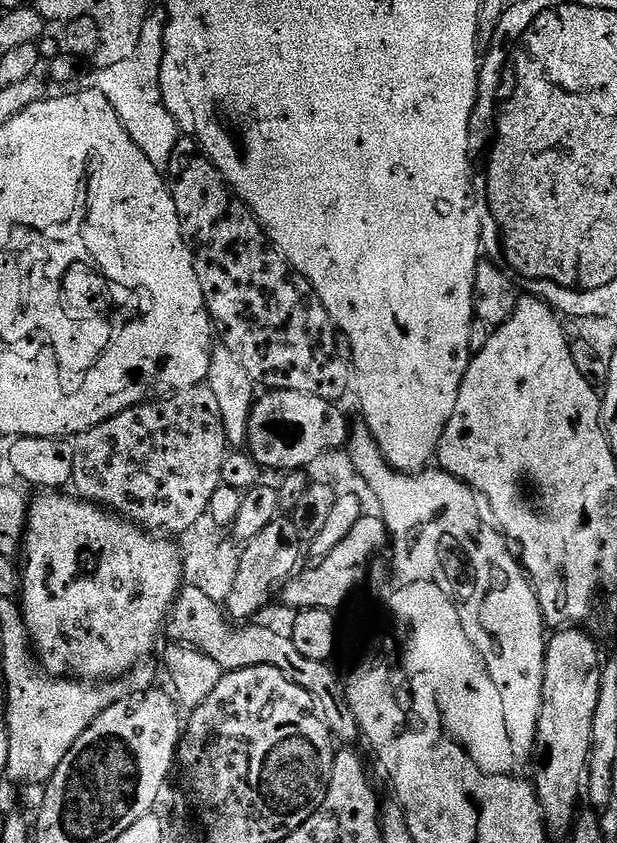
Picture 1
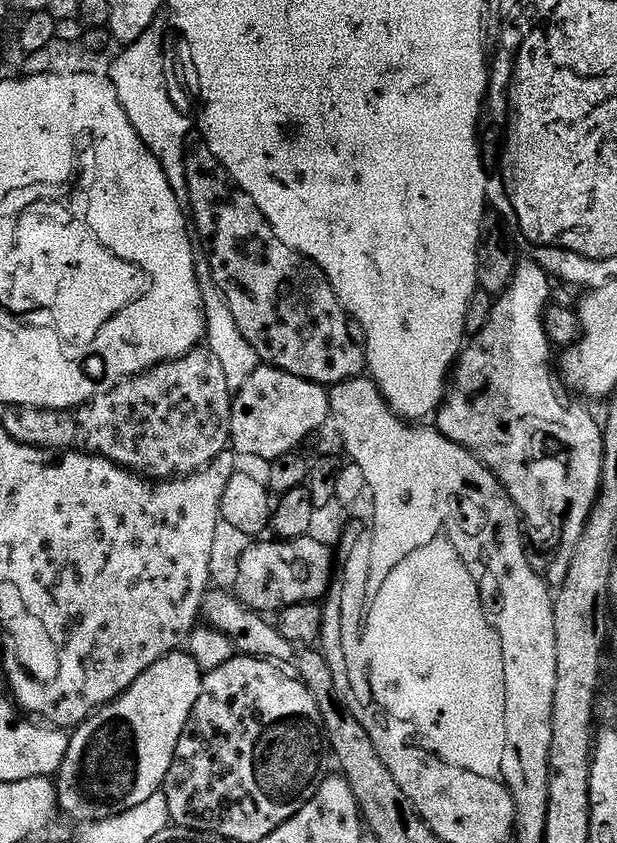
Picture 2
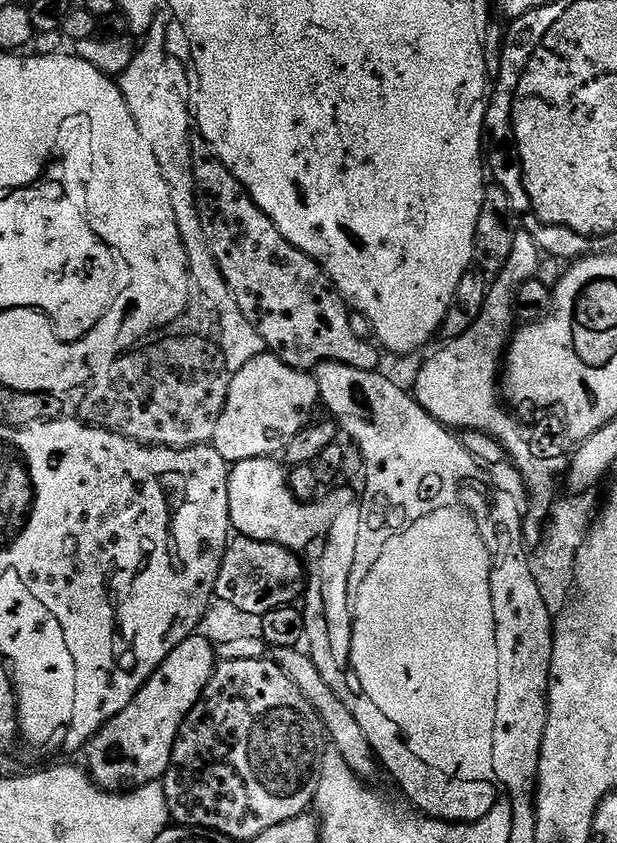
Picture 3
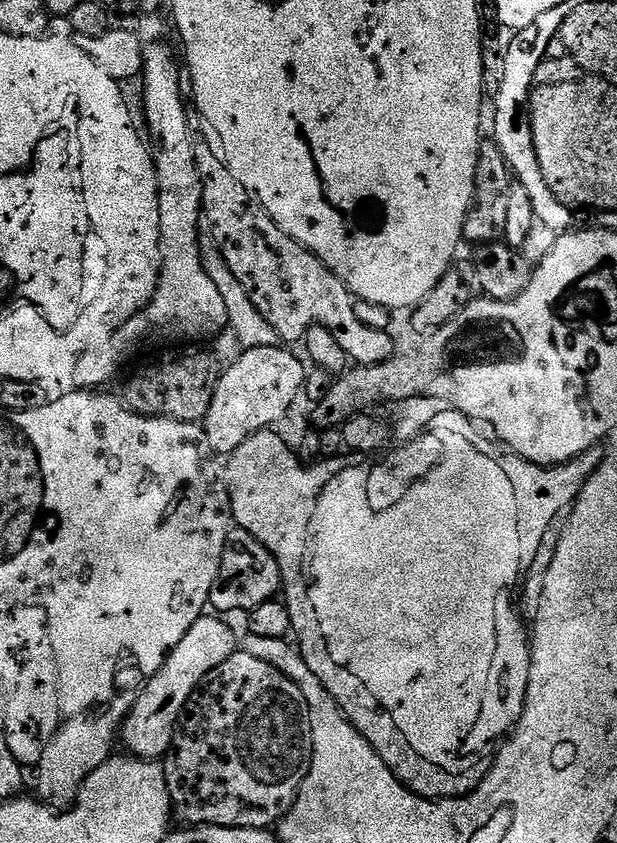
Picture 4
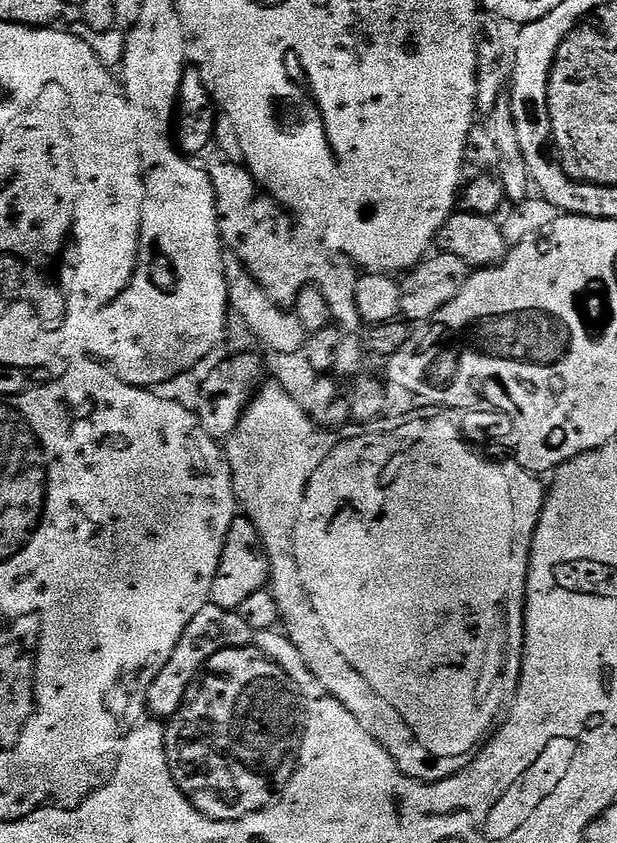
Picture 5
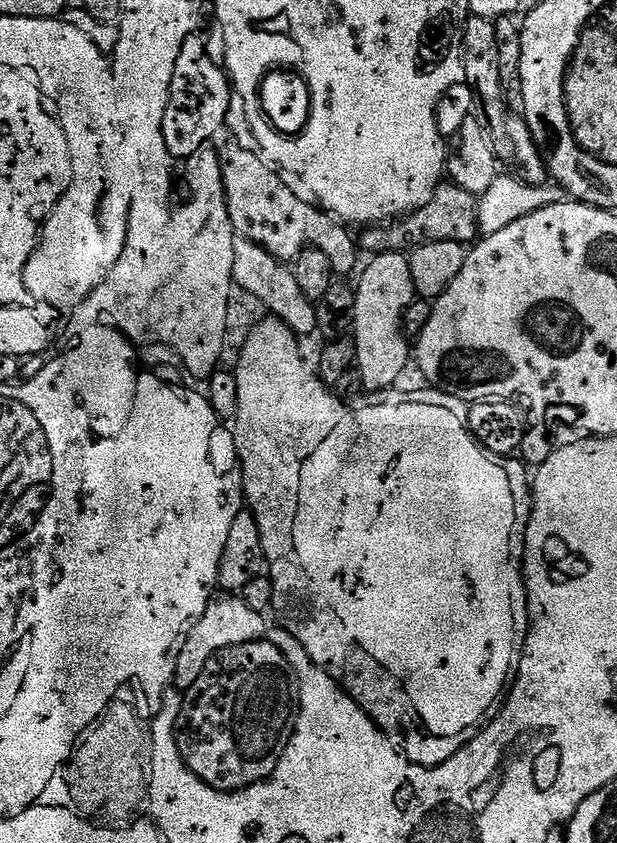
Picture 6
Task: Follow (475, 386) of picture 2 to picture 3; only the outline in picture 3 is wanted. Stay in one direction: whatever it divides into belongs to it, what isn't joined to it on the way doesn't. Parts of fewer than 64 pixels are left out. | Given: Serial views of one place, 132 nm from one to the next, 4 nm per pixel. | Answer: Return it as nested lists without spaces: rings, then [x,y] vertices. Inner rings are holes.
[[[527,230],[517,231],[512,237],[510,258],[506,258],[502,271],[495,273],[484,304],[467,325],[469,328],[461,336],[454,337],[445,348],[438,349],[421,366],[416,376],[416,400],[435,423],[448,430],[461,428],[460,432],[464,434],[483,432],[496,437],[507,432],[510,412],[504,409],[502,399],[502,361],[514,335],[512,316],[514,320],[520,285],[535,277],[541,261],[542,253],[532,235]]]

